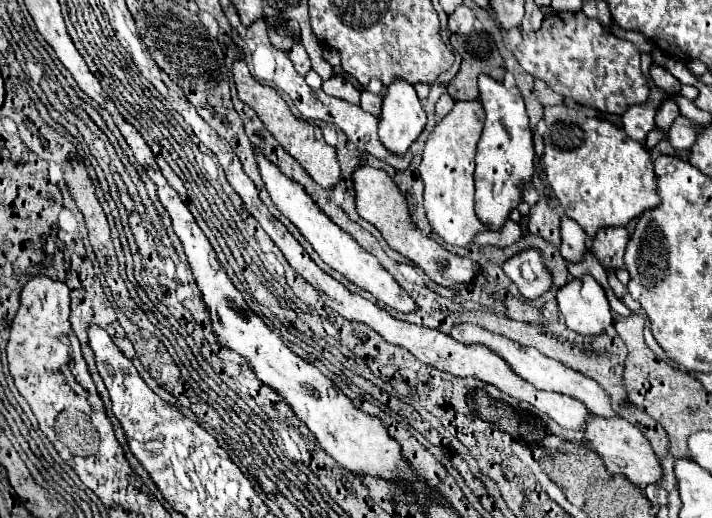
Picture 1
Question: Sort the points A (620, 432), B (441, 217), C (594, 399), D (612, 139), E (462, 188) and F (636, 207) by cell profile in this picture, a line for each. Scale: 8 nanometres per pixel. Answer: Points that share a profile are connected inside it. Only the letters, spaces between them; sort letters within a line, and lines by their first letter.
A
B E
C
D F

